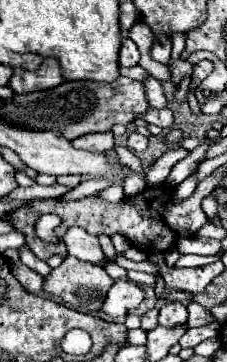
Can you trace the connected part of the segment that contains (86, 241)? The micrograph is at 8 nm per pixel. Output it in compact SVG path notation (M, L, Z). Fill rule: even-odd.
M72 226L66 232L64 242L66 242L68 250L70 250L70 256L76 256L78 260L84 260L84 262L90 262L90 264L106 266L106 256L104 256L104 252L100 248L98 238L90 236L84 228Z

